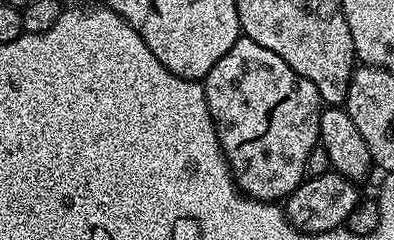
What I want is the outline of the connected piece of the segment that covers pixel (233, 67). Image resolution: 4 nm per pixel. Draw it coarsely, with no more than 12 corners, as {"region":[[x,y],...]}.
{"region":[[243,35],[202,84],[240,192],[283,202],[318,87]]}

